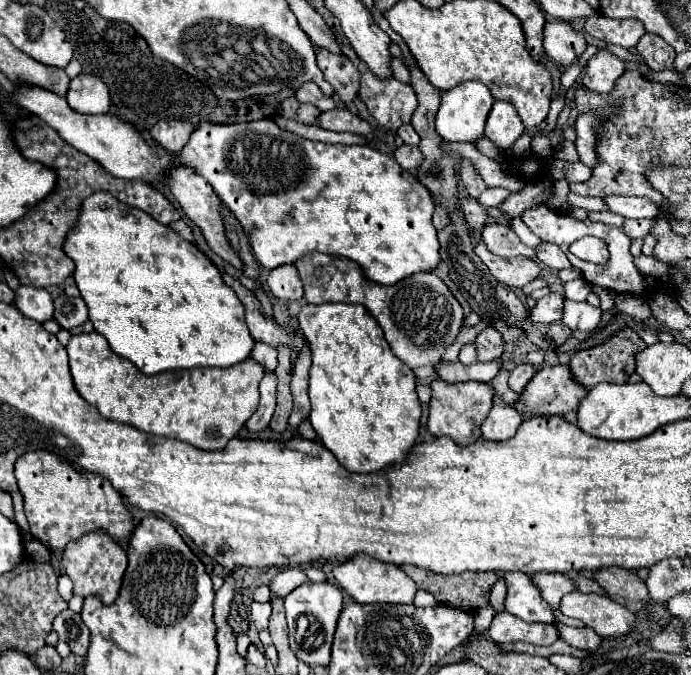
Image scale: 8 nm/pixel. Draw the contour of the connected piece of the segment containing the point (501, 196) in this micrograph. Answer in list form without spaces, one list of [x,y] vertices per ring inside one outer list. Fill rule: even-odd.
[[[487,188],[477,200],[483,206],[499,206],[507,196],[509,196],[509,190],[505,190],[505,188]]]

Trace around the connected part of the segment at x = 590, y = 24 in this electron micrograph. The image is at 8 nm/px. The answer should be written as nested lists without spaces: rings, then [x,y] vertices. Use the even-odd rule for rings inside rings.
[[[597,14],[587,18],[585,32],[605,44],[631,48],[639,42],[645,28],[637,20],[611,20],[611,18],[605,18],[603,14]]]

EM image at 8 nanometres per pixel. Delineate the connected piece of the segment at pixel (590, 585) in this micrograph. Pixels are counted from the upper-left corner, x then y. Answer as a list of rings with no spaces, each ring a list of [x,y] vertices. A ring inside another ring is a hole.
[[[571,574],[569,576],[571,580],[573,580],[573,584],[577,586],[577,590],[581,590],[581,592],[595,592],[595,594],[603,594],[603,590],[601,590],[601,586],[597,584],[597,582],[593,582],[593,578],[587,578],[587,576],[579,576],[579,574]]]

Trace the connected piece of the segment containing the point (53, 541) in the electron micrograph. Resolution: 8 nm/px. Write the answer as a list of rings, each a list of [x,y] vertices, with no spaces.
[[[47,450],[25,452],[15,462],[19,492],[25,500],[25,514],[33,538],[51,550],[63,550],[67,542],[81,538],[89,530],[107,530],[115,540],[129,536],[133,530],[131,512],[123,506],[119,492],[99,474],[87,472],[77,464],[61,460]]]

